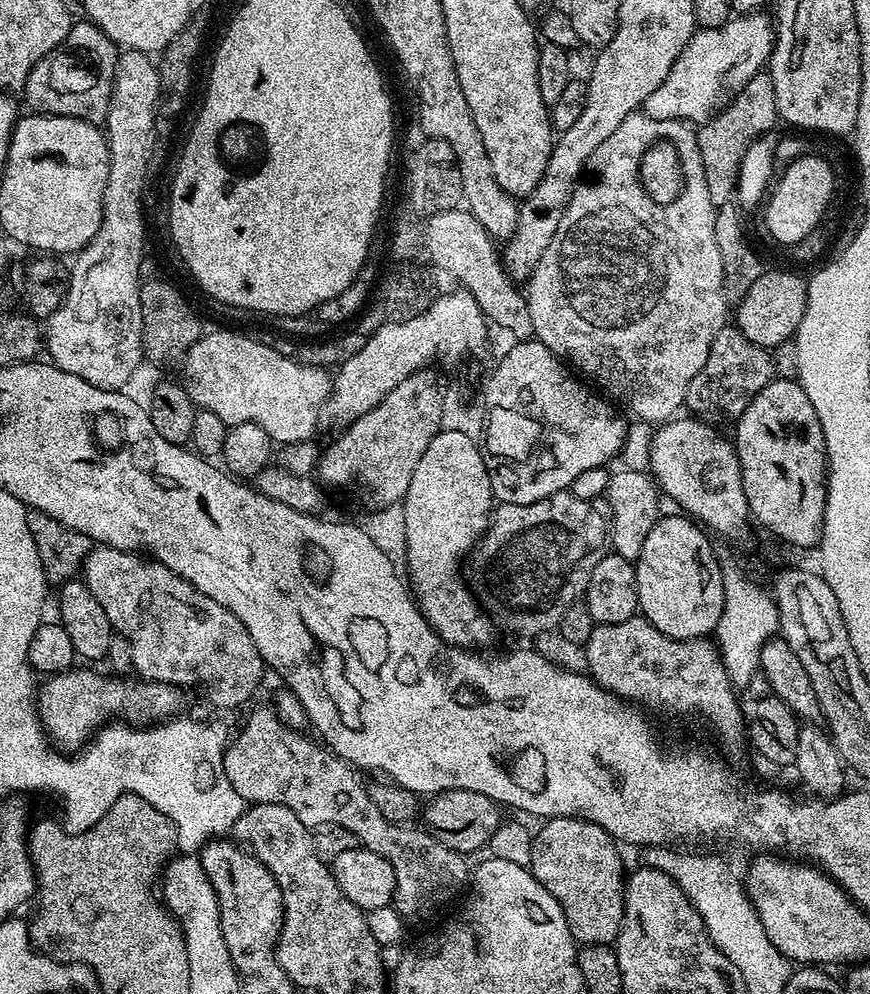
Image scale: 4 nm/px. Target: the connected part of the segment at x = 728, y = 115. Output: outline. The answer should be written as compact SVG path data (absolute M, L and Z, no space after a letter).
M764 75L747 77L743 81L744 89L729 102L728 108L722 109L720 113L717 111L711 118L705 119L696 132L698 150L704 163L706 190L710 190L710 202L714 205L729 203L737 195L743 155L750 149L752 141L777 127L774 79L771 75Z

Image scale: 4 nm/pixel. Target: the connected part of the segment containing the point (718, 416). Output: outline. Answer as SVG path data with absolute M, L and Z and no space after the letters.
M726 326L718 330L706 358L706 366L698 370L694 382L688 387L686 408L693 417L699 418L713 426L720 426L723 420L739 420L746 406L753 398L771 384L774 379L772 352L758 346L746 338L739 328Z

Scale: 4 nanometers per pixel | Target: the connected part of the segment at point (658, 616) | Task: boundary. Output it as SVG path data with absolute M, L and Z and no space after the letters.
M661 515L654 526L654 530L650 530L650 534L646 534L646 542L642 542L644 554L634 561L636 565L636 602L639 611L644 619L650 621L658 630L662 630L662 634L666 634L675 640L694 640L707 637L709 634L715 633L716 626L720 622L722 606L724 605L724 587L722 586L722 574L720 573L722 564L721 561L716 561L716 552L712 549L712 544L708 539L710 539L709 533L697 521L687 515Z

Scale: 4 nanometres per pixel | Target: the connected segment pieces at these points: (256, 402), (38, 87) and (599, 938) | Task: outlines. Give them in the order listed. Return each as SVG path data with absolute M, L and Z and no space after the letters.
M212 332L201 335L194 346L184 355L184 381L182 387L192 399L197 409L218 414L222 422L229 426L254 422L270 434L270 438L280 446L296 444L309 439L316 428L316 419L325 407L332 391L332 380L323 367L315 364L301 364L288 356L283 356L276 348L263 344L260 340L251 340L240 332Z
M91 22L73 23L70 34L58 47L42 62L30 70L30 74L24 79L22 95L28 99L28 104L33 113L46 116L73 116L79 120L87 120L89 124L103 125L108 118L108 107L112 98L112 84L116 80L117 45L106 35L97 24Z
M554 816L541 824L544 825L540 829L537 827L532 837L530 871L533 878L558 902L577 945L615 945L624 918L626 871L624 860L620 857L621 845L613 840L605 828L589 820L581 820L579 816Z

